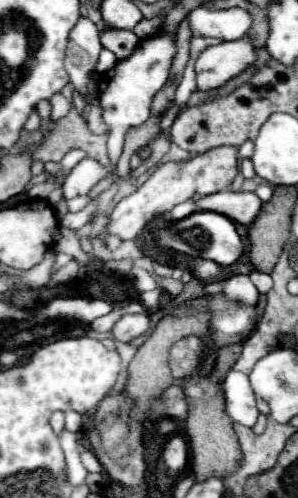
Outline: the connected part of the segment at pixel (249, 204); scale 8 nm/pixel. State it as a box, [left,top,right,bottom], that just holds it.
[196,190,262,226]

